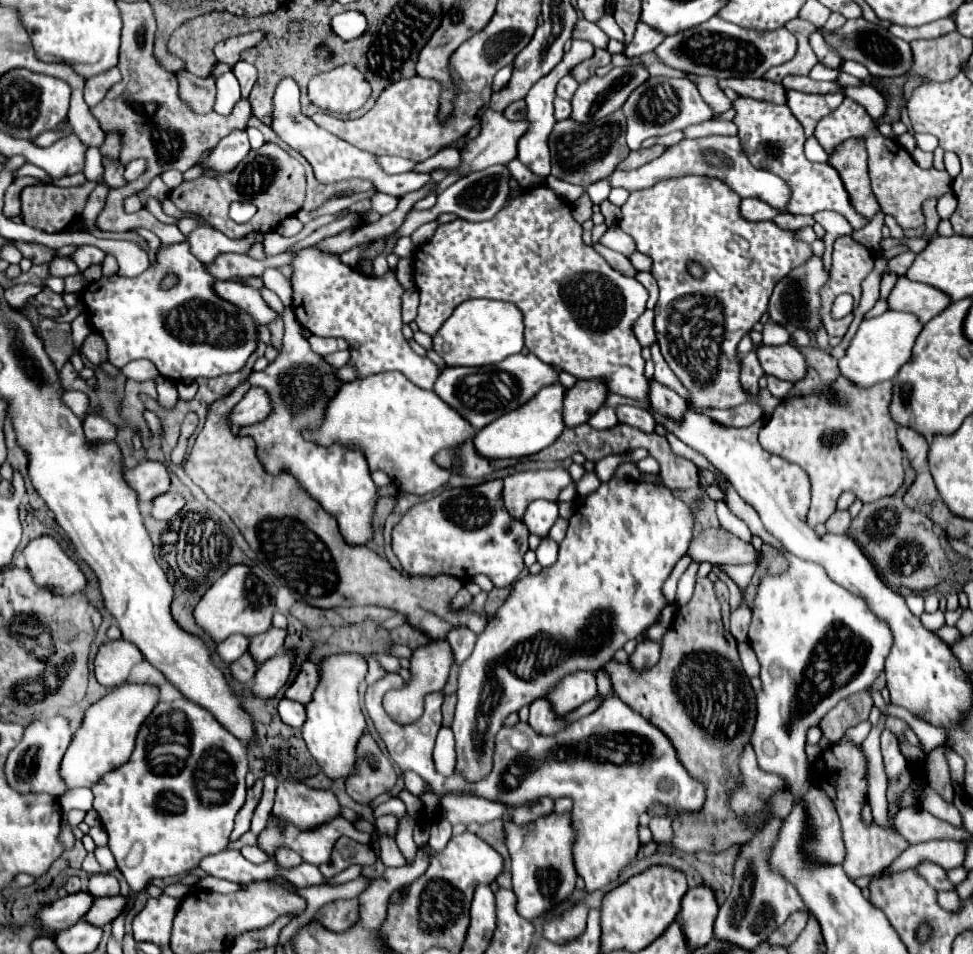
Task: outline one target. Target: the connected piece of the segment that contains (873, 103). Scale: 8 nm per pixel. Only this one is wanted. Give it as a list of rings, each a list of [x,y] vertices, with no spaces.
[[[869,84],[845,86],[845,96],[851,98],[851,100],[857,100],[871,114],[873,120],[877,120],[885,112],[883,96],[873,86],[869,86]]]

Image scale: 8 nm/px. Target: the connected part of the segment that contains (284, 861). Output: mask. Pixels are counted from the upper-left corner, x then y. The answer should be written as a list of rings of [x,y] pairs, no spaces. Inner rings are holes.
[[[277,850],[275,854],[275,860],[281,868],[295,868],[297,864],[301,864],[301,856],[297,856],[295,852],[291,850]]]

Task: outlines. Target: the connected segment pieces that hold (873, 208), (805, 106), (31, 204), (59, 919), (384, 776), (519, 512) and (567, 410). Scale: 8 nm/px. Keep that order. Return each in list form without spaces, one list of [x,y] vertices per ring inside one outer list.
[[[849,138],[841,142],[829,154],[829,164],[845,182],[845,188],[849,190],[849,196],[853,196],[853,206],[857,206],[857,212],[873,218],[873,214],[879,210],[879,202],[869,186],[865,140]]]
[[[835,80],[835,84],[839,86],[837,92],[829,92],[829,94],[801,94],[801,92],[789,92],[789,108],[793,112],[793,116],[803,124],[805,128],[805,136],[811,138],[815,124],[819,118],[823,118],[825,114],[829,114],[829,110],[835,110],[841,102],[843,102],[843,92],[841,92],[841,84],[839,80]]]
[[[87,182],[83,186],[77,186],[77,188],[53,188],[47,184],[27,186],[21,192],[21,218],[31,228],[39,228],[45,232],[61,232],[69,224],[73,224],[81,218],[83,206],[85,206],[87,196],[91,194],[93,186],[95,186],[95,182]]]
[[[85,890],[67,894],[65,898],[59,898],[53,904],[41,906],[41,910],[37,914],[39,924],[43,928],[55,930],[55,932],[67,930],[69,926],[77,924],[83,918],[83,914],[89,910],[91,902],[93,902],[93,896],[85,894]]]
[[[365,730],[357,744],[355,772],[345,778],[347,794],[359,804],[369,804],[375,796],[389,792],[395,780],[397,772],[391,758],[385,756],[375,738]]]
[[[565,468],[517,472],[503,478],[503,500],[509,514],[513,514],[513,518],[521,518],[527,506],[537,498],[555,502],[559,498],[559,492],[569,486],[569,482],[573,480]]]
[[[579,380],[573,388],[565,390],[563,396],[563,420],[567,428],[583,424],[595,414],[607,398],[605,386],[593,380]]]

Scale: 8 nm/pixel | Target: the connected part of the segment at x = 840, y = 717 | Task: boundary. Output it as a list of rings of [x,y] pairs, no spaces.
[[[863,690],[859,694],[845,698],[845,702],[839,702],[833,710],[829,710],[829,714],[825,714],[825,718],[821,720],[819,728],[831,740],[831,744],[835,744],[839,742],[847,728],[867,720],[871,708],[873,708],[871,690]]]

